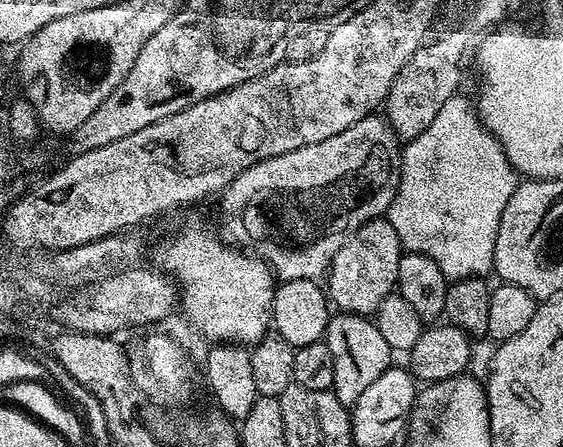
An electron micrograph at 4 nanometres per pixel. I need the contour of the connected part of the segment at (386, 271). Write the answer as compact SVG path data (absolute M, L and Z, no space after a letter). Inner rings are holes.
M388 218L368 220L359 226L359 230L355 230L355 234L339 246L335 258L329 263L327 296L332 307L343 312L354 312L356 316L372 317L379 302L394 295L402 255L399 234L395 234L395 226L391 226Z

